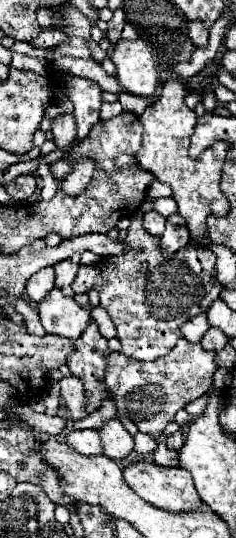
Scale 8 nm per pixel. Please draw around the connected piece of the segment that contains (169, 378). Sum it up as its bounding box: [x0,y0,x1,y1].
[104,338,214,466]

